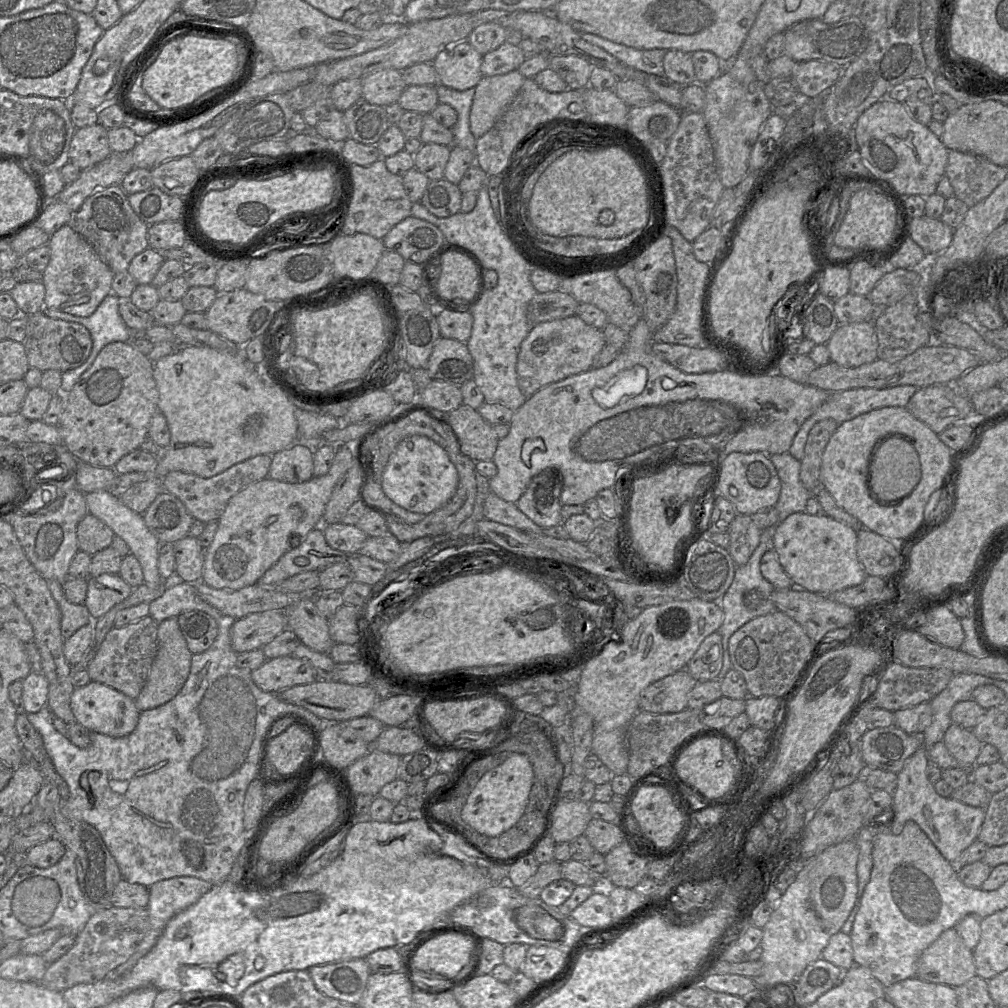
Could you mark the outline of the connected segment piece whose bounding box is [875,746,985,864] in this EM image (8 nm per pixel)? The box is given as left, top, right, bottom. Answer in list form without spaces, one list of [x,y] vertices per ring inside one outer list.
[[[921,746],[897,774],[893,788],[893,820],[878,825],[875,832],[890,832],[899,835],[908,821],[915,822],[931,840],[941,855],[950,863],[958,858],[978,837],[985,819],[985,808],[972,807],[952,798],[941,797],[926,775],[929,765],[927,749]]]

